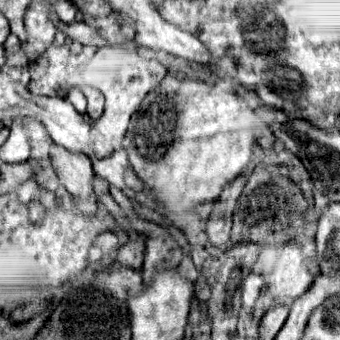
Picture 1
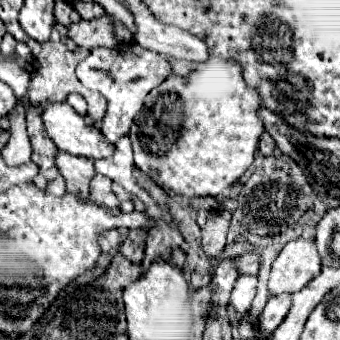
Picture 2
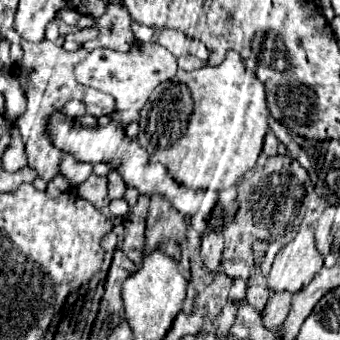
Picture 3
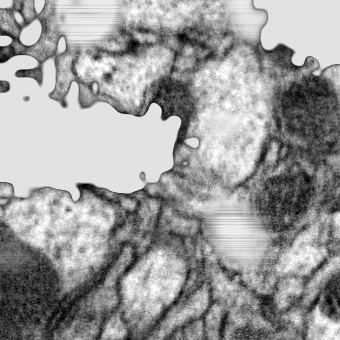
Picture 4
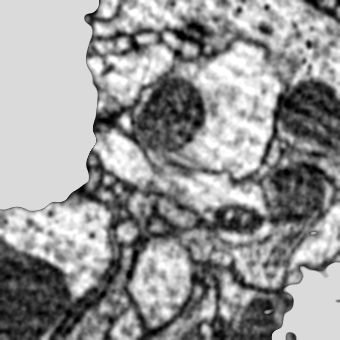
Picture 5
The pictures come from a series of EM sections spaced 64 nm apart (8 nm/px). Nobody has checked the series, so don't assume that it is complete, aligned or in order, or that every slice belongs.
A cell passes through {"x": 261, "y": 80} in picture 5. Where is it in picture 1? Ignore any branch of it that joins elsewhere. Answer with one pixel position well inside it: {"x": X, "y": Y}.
{"x": 187, "y": 141}

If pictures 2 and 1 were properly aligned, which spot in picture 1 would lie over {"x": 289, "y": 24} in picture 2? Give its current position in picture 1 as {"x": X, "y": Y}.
{"x": 282, "y": 19}

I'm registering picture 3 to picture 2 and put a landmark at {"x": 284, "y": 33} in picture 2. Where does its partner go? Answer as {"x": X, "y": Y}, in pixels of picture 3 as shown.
{"x": 275, "y": 38}

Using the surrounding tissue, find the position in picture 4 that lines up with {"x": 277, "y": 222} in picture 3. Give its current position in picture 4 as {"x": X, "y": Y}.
{"x": 276, "y": 226}

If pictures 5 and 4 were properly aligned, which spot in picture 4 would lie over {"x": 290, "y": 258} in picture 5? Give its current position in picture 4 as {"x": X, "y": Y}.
{"x": 284, "y": 261}

